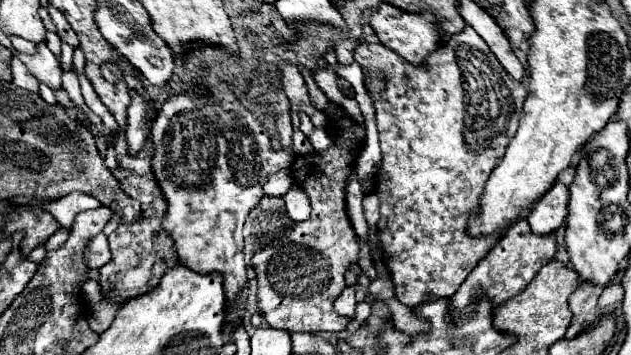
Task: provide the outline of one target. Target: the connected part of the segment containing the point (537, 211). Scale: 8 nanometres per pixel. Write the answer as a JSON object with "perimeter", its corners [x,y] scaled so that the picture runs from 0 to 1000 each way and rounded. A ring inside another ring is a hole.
{"perimeter":[[[883,513],[842,592],[835,625],[842,654],[854,665],[876,659],[899,614],[899,575],[902,575],[902,535]]]}

